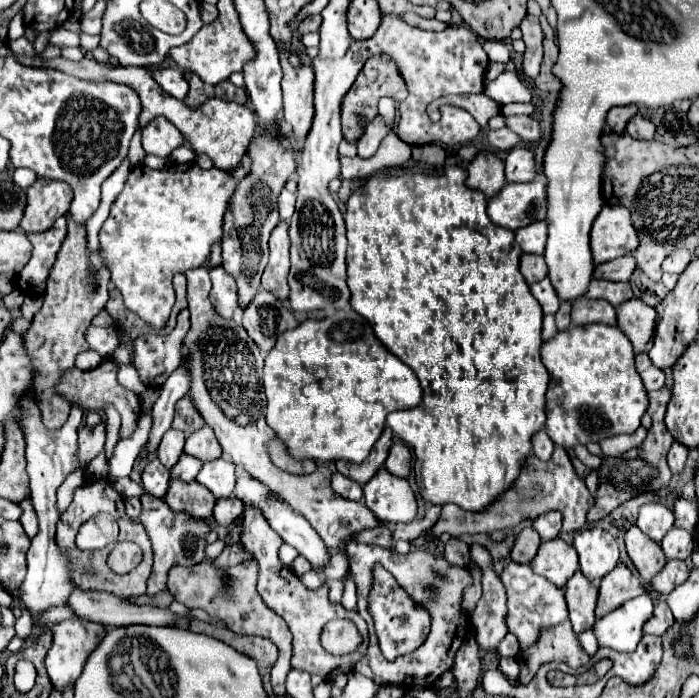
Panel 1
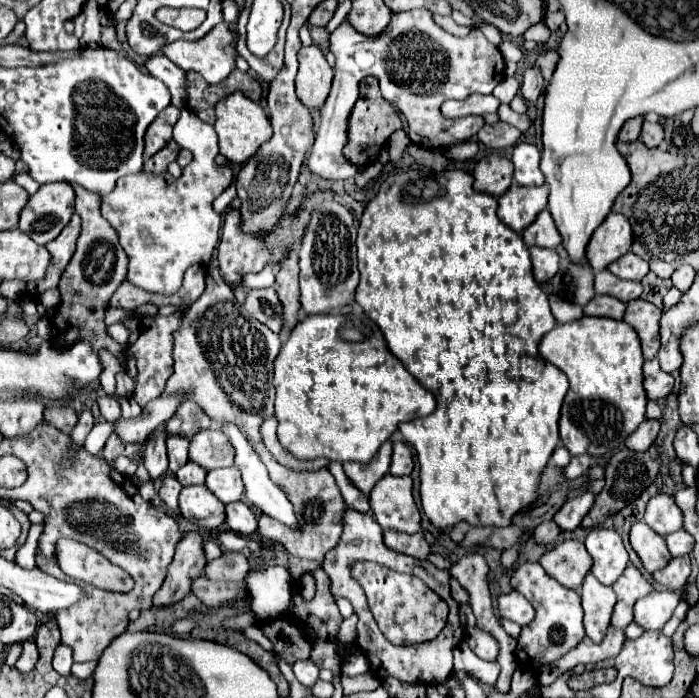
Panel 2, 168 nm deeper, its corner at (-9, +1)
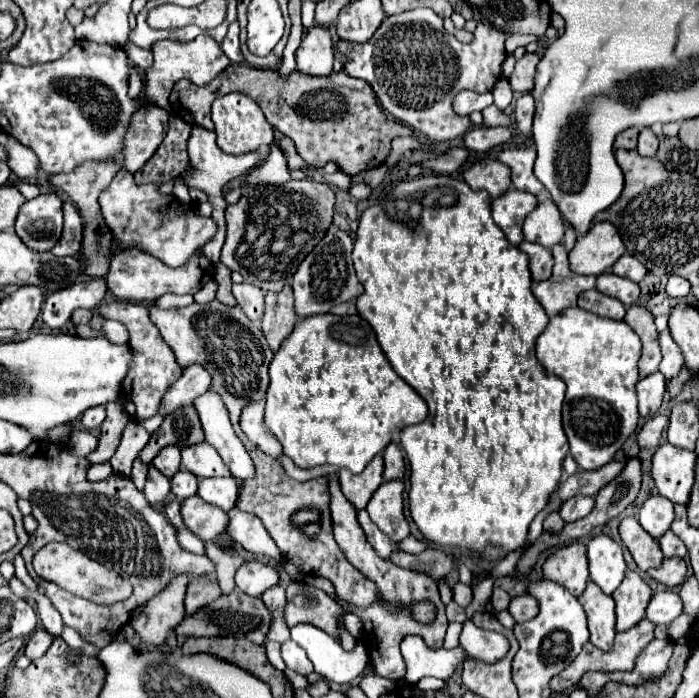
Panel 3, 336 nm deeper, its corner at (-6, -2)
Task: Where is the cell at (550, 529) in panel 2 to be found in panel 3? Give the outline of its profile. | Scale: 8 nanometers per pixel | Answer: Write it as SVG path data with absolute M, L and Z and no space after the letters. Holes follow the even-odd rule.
M555 512L549 514L549 516L545 518L545 522L543 522L543 530L545 530L545 532L561 532L563 526L565 526L565 520L561 520L561 516L555 514Z

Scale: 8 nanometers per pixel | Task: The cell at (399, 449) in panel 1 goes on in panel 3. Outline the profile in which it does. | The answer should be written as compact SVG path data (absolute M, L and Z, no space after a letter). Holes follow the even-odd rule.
M391 442L385 452L385 470L383 470L383 478L385 480L395 480L395 478L403 478L405 476L405 458L401 454L401 450L397 448L395 442Z

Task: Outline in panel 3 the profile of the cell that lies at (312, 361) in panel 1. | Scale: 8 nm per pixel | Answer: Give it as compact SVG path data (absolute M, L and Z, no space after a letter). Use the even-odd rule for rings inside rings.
M319 314L319 316L309 316L303 318L295 324L295 330L291 332L291 336L281 344L281 348L275 352L271 364L269 364L269 388L267 388L267 402L265 402L265 424L269 426L269 430L275 434L275 438L281 442L283 446L283 454L287 454L299 468L313 468L313 466L337 466L337 468L347 468L355 474L363 472L363 468L373 460L375 454L383 452L387 448L387 444L391 442L395 432L401 432L405 426L413 426L419 424L427 418L427 402L403 380L397 376L397 372L391 368L389 360L385 358L373 328L369 326L367 320L363 320L361 316L335 316L335 314Z

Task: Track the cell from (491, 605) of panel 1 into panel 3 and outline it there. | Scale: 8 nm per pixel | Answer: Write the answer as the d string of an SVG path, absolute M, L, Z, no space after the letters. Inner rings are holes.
M523 594L523 596L517 596L517 598L511 600L509 612L515 616L517 622L527 622L527 620L531 620L531 618L537 616L539 604L537 604L537 600L533 596Z

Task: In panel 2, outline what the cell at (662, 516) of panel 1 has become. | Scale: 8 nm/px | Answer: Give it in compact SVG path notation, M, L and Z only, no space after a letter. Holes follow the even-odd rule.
M660 493L652 497L646 505L644 521L658 533L658 535L668 535L678 529L682 529L682 511L678 509L674 497Z

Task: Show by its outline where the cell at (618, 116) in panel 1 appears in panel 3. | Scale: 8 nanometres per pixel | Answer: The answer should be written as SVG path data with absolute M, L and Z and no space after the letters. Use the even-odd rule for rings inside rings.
M627 128L627 130L623 130L623 132L615 138L615 150L619 150L619 148L635 150L635 148L637 148L637 134L639 134L637 128Z

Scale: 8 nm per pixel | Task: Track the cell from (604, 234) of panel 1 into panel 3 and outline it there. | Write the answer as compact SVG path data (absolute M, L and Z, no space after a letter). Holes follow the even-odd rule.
M597 222L587 234L579 236L575 242L575 248L569 252L569 268L575 274L593 274L599 276L603 272L607 272L625 252L625 246L619 238L619 232L615 230L613 224L609 222Z

